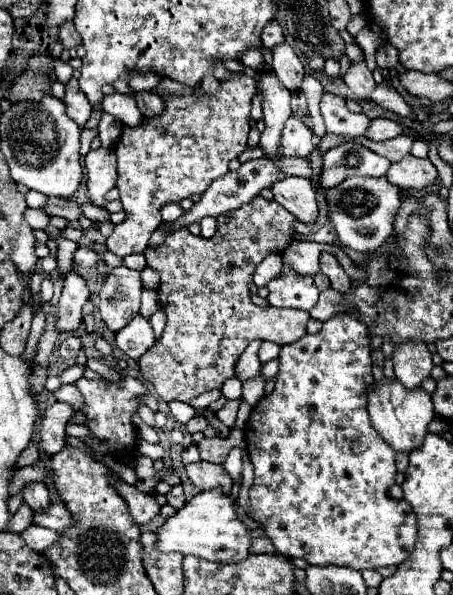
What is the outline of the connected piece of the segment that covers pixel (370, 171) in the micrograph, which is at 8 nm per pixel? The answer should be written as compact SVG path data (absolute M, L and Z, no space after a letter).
M342 143L322 157L322 171L318 177L318 189L328 205L328 191L346 181L348 177L384 177L390 161L372 153L356 143Z

